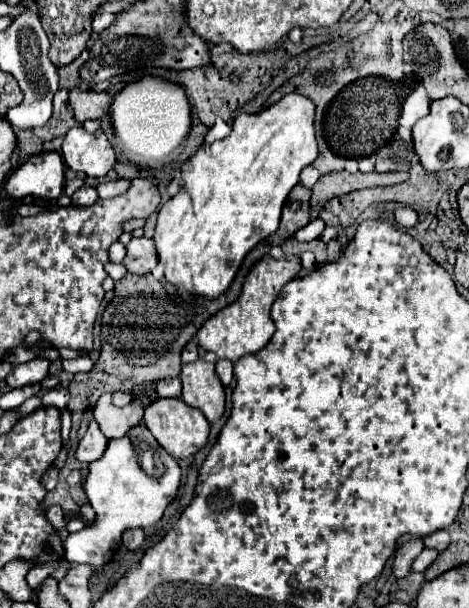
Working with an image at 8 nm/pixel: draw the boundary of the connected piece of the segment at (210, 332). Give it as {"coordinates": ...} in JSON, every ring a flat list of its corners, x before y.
{"coordinates":[[270,255,262,257,246,275,244,289,242,289,238,301,234,301,226,309,218,311,214,317,210,317,210,321,206,321,202,325,202,329,198,329,200,347,216,353,216,357,220,357,220,359,230,359,230,361,238,361,240,357,244,357,248,353,256,353,256,351,264,349,264,345,270,341,270,337,276,331,274,321,270,317,270,307,272,307,274,299,278,297,280,289,288,281,292,281,300,273,300,269,302,269,300,257,296,257,296,255,284,255,280,259,272,259]]}

